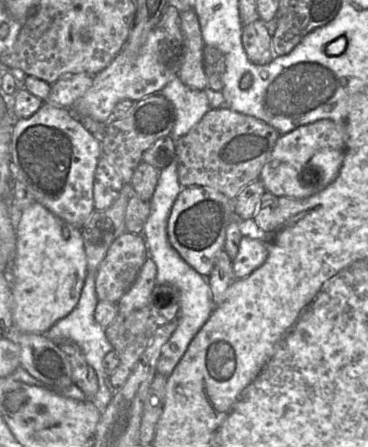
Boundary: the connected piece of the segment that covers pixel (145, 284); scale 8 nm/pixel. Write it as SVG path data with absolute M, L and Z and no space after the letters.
M148 256L136 280L117 303L118 313L129 313L148 306L150 296L156 286L156 275L157 266Z

